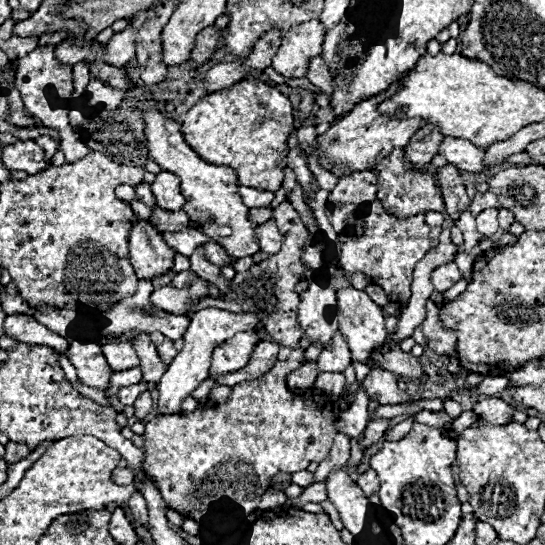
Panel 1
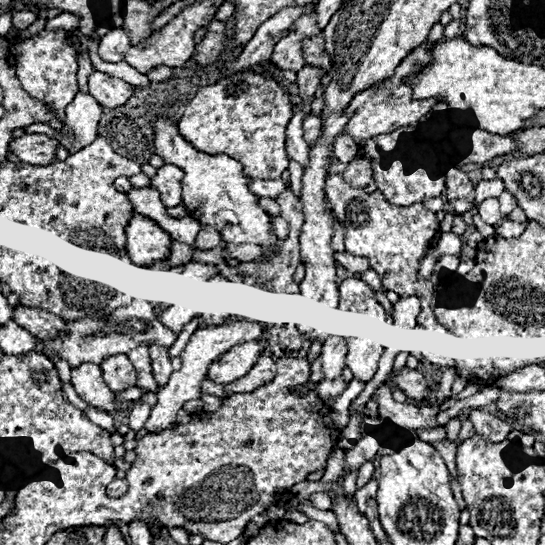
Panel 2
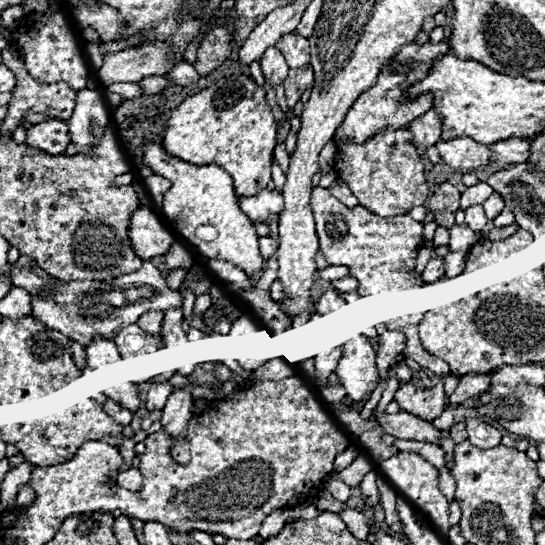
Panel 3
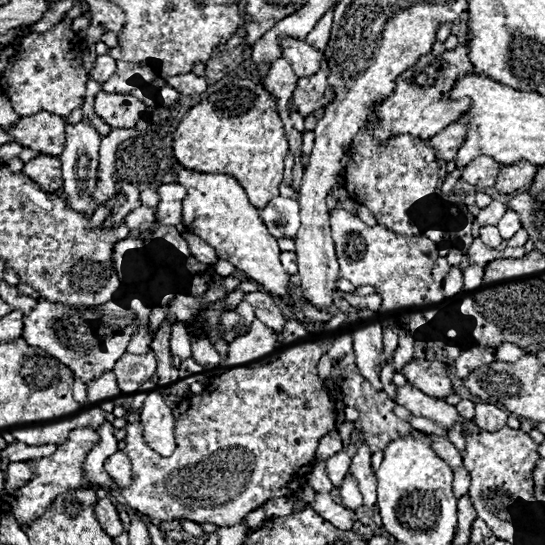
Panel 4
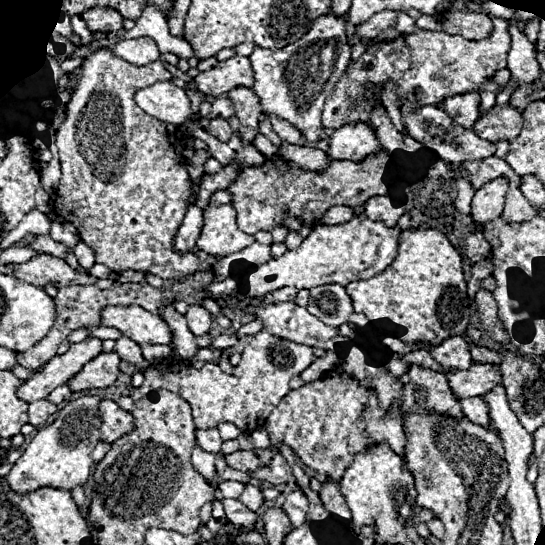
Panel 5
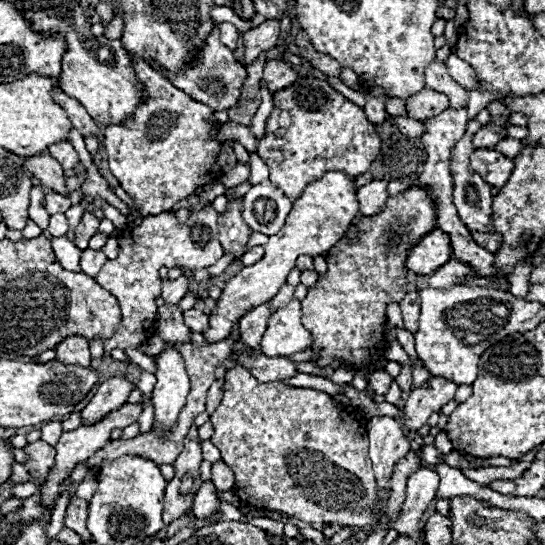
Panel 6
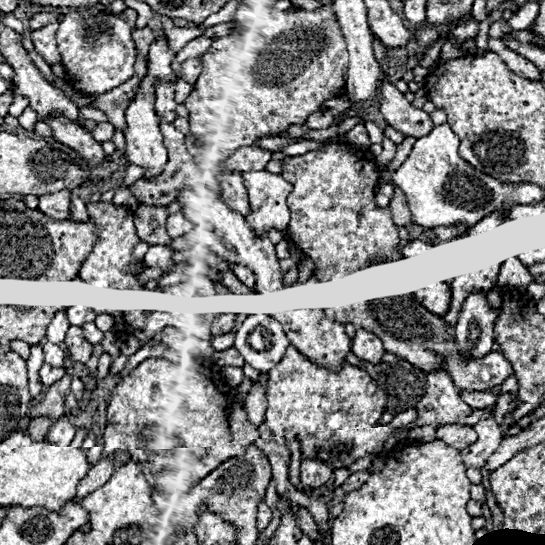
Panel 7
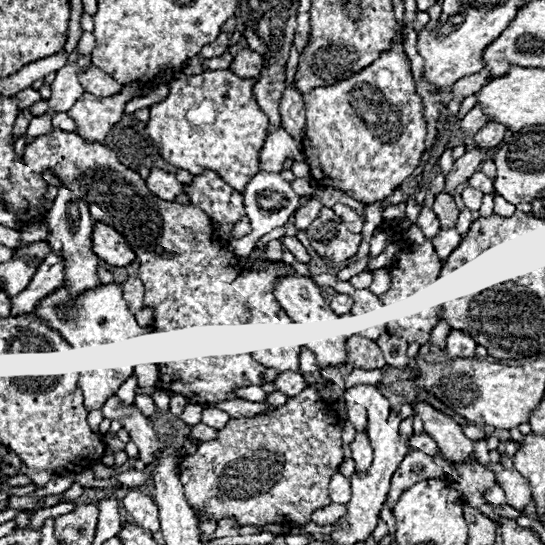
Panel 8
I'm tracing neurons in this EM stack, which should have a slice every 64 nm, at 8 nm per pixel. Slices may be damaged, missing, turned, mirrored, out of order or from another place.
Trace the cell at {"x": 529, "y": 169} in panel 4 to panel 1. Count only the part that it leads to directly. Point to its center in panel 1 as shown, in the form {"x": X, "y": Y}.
{"x": 541, "y": 151}

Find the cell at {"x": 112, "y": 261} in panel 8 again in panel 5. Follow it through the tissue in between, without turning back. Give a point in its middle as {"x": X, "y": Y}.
{"x": 355, "y": 141}

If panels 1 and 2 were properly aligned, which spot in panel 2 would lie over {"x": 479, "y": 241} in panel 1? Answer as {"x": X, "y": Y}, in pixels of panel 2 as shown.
{"x": 481, "y": 230}

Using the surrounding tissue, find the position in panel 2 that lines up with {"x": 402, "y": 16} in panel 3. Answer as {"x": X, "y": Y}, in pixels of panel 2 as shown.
{"x": 419, "y": 8}

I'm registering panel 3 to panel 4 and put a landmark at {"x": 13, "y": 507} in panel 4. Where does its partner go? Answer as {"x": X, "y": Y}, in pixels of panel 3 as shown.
{"x": 24, "y": 526}

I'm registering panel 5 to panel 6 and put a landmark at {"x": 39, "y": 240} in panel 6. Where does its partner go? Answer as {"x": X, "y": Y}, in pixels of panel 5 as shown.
{"x": 209, "y": 499}

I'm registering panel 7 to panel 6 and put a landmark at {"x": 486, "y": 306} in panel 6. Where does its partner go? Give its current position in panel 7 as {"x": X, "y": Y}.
{"x": 472, "y": 204}

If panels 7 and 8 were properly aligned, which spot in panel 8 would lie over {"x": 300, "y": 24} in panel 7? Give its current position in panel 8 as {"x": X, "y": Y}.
{"x": 225, "y": 513}

